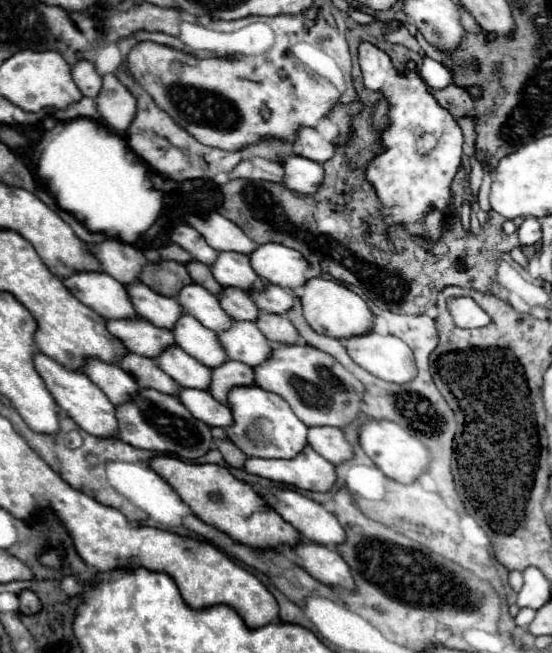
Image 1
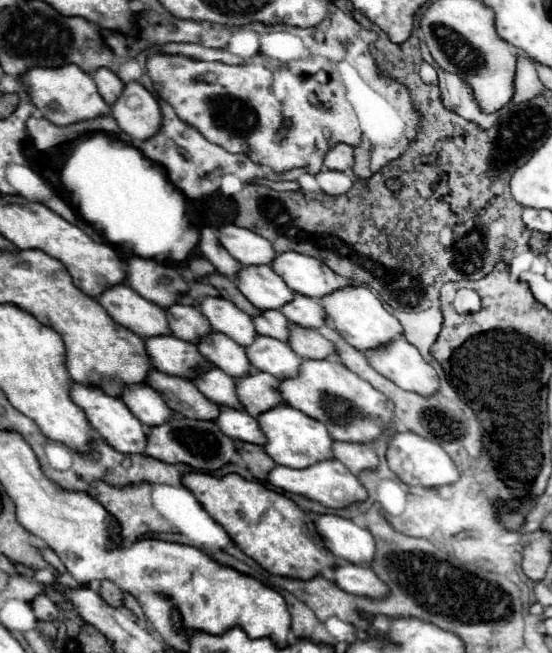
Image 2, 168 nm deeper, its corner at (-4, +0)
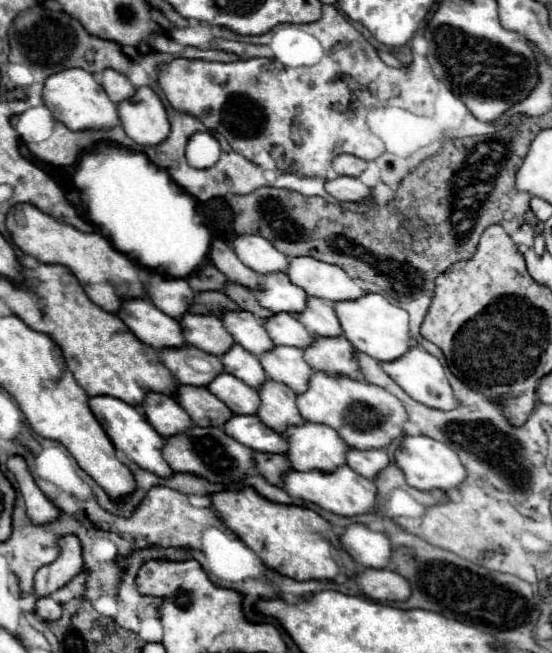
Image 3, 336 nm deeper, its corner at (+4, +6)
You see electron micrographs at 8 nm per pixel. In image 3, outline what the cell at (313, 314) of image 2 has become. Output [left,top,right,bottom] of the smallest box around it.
[294,297,342,337]

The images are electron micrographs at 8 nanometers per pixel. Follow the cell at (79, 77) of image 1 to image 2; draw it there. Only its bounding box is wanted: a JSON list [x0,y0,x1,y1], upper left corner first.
[92,67,124,105]

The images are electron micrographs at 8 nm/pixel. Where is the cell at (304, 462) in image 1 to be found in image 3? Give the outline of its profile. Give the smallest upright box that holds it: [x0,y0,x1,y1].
[286,467,376,517]

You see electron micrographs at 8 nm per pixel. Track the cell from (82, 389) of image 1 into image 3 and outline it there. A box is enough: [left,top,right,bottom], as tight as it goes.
[90,397,174,479]

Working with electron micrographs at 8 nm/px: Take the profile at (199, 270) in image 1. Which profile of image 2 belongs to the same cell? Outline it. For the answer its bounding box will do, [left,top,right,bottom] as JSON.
[206,273,260,317]

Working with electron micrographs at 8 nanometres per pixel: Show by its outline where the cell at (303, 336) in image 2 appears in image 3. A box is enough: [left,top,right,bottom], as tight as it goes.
[304,337,364,381]

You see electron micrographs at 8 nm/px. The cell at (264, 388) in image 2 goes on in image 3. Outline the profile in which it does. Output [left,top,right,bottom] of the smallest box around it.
[258,379,306,433]

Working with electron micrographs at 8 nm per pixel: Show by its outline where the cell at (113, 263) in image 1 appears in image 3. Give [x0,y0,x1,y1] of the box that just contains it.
[148,273,194,321]

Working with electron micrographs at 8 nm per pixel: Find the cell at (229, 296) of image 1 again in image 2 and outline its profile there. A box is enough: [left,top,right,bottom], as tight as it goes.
[252,309,288,341]

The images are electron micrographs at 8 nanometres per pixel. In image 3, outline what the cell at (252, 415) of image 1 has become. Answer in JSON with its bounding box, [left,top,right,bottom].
[284,423,350,473]

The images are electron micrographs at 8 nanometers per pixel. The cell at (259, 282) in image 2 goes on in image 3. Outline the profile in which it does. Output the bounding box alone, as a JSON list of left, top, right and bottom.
[256,273,308,313]

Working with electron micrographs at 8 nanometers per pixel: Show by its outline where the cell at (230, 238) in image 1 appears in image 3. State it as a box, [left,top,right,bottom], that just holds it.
[232,235,290,275]

